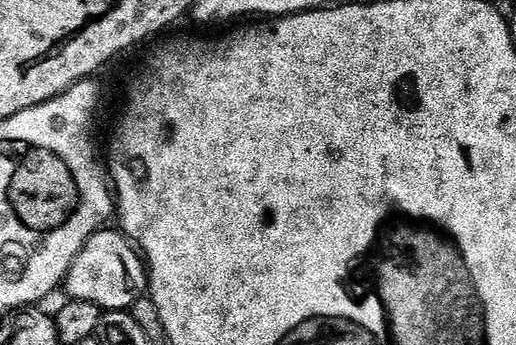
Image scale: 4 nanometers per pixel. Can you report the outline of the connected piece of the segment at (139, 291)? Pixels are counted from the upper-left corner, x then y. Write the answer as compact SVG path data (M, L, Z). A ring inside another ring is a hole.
M105 228L96 231L86 240L82 252L74 260L70 272L65 276L62 283L63 293L68 293L71 300L86 300L90 304L99 306L101 311L106 310L131 310L132 305L140 298L145 297L148 290L148 271L146 263L137 247L127 234L116 228Z

